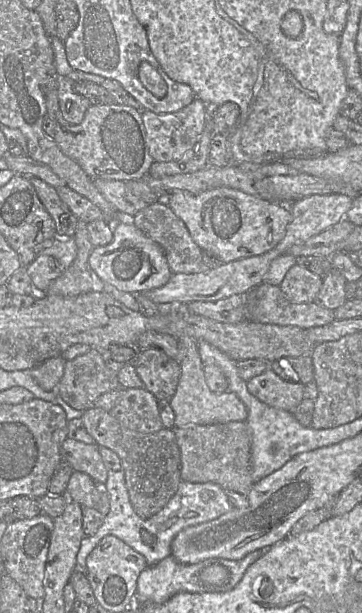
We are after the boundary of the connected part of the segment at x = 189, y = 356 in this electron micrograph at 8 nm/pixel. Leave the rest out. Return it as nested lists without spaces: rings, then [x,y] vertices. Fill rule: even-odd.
[[[189,336],[177,338],[177,362],[181,374],[175,395],[169,400],[174,412],[174,428],[189,425],[210,425],[232,421],[246,421],[248,411],[238,396],[230,391],[215,393],[205,381],[203,364],[198,352],[198,341]]]

